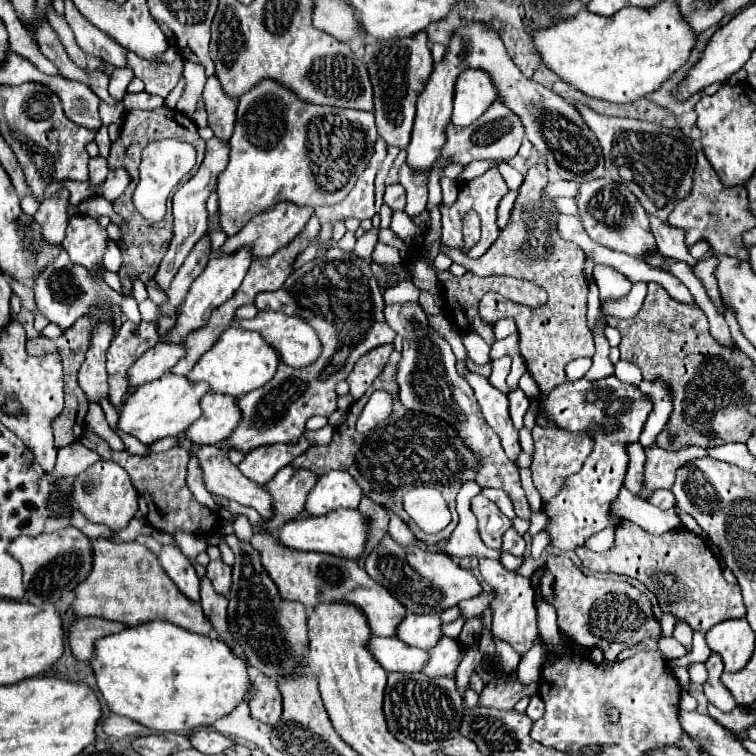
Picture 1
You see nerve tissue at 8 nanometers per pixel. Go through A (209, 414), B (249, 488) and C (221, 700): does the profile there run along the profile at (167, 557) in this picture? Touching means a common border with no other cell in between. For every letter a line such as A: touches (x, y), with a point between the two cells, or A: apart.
A: apart
B: apart
C: apart

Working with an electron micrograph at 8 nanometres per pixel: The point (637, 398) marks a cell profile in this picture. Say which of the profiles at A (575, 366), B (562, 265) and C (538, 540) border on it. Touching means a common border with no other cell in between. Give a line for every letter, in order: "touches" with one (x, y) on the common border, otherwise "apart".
A: touches (576, 380)
B: touches (552, 388)
C: touches (549, 536)

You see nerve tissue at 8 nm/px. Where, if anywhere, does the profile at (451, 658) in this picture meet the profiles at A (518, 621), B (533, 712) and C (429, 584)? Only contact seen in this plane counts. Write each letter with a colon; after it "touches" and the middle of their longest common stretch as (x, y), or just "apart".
A: apart
B: apart
C: apart

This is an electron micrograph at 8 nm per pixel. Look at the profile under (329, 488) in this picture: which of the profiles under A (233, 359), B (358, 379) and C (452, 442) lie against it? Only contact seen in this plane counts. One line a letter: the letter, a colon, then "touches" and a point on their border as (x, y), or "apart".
A: apart
B: apart
C: touches (349, 474)

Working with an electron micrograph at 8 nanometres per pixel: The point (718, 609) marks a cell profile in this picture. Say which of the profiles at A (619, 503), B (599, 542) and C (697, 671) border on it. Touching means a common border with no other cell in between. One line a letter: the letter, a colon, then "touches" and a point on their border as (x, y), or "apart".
A: touches (649, 532)
B: touches (604, 550)
C: apart

